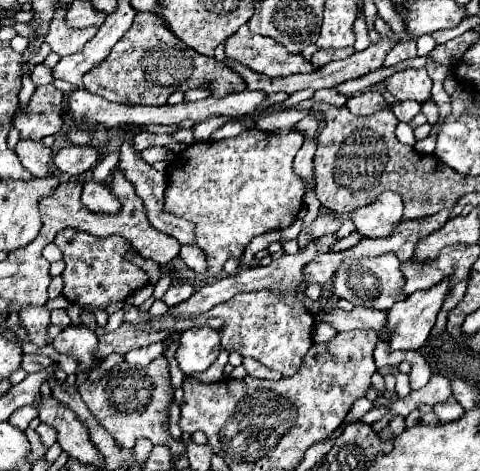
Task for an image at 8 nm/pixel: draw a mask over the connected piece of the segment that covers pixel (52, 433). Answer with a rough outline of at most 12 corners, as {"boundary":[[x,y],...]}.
{"boundary":[[40,423],[36,431],[46,447],[56,443],[54,427]]}

